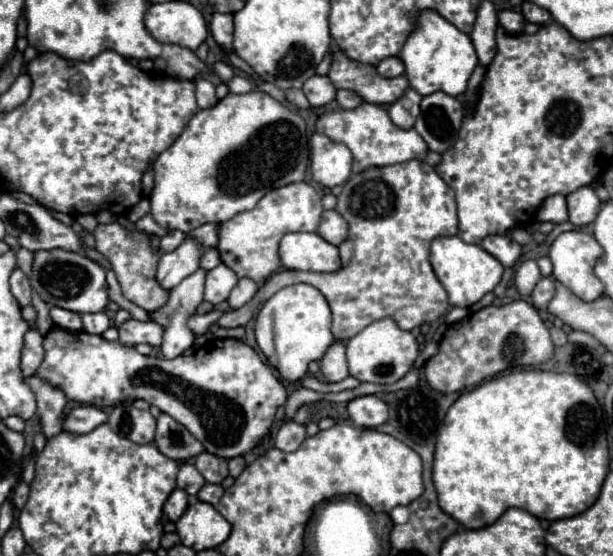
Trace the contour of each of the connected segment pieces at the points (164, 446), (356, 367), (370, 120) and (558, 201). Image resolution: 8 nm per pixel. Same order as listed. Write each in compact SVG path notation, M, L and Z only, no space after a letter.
M162 414L158 418L154 446L168 458L176 462L186 462L200 452L204 452L204 446L200 440L196 440L182 424L178 424L174 418Z
M384 318L384 320L372 322L360 334L356 334L346 342L346 358L348 358L350 376L358 378L360 382L394 384L404 374L410 372L414 360L418 358L418 342L410 332L400 330L396 322L392 322L390 318Z
M362 102L360 106L352 108L352 110L332 110L322 114L316 120L316 132L328 136L330 140L348 146L348 150L352 152L352 172L360 174L368 168L374 166L388 166L388 164L400 164L400 162L408 162L408 160L424 160L428 146L426 142L420 138L420 134L416 134L414 128L404 130L398 128L388 112L378 106L378 104L370 104L370 102Z
M554 194L554 196L546 198L540 204L538 212L536 212L536 220L540 220L540 222L554 222L554 224L566 222L568 220L568 210L566 210L564 196L562 194Z

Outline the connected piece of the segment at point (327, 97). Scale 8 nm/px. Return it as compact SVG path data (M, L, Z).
M314 74L312 78L308 78L302 86L302 92L306 94L310 106L324 106L328 102L334 100L336 96L336 88L332 86L328 76L318 76Z

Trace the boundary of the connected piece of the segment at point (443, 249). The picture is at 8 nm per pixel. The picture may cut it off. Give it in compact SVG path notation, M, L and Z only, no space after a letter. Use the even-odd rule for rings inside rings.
M458 236L436 238L430 246L430 264L432 264L440 284L448 292L450 306L464 306L464 308L470 308L484 294L492 292L504 272L504 266L492 254L488 254L478 244L466 244Z

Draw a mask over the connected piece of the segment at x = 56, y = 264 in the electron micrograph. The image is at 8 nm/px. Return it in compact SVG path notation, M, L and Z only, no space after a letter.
M62 248L34 252L30 284L38 292L38 296L50 306L60 306L78 314L102 312L104 306L108 304L108 286L104 268L78 252L68 252Z

